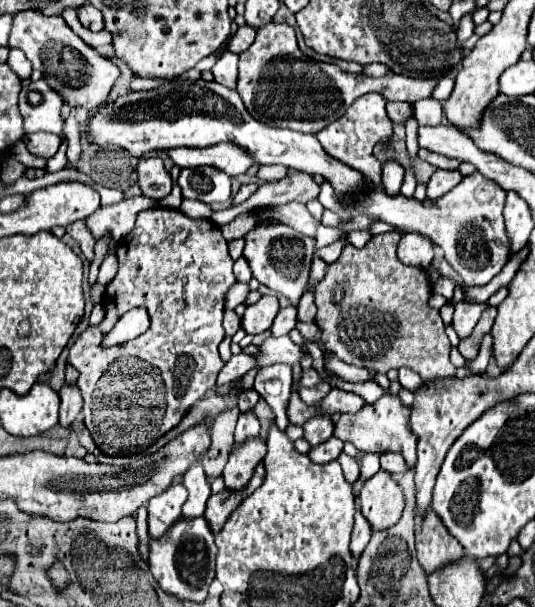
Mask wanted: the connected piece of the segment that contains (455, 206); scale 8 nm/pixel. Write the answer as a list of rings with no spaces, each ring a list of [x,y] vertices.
[[[181,81],[153,91],[133,91],[119,97],[115,103],[97,111],[91,123],[91,137],[99,147],[117,145],[135,157],[141,157],[147,151],[211,147],[221,141],[231,141],[245,147],[257,165],[279,163],[289,169],[317,173],[331,183],[335,195],[355,213],[375,217],[401,231],[413,231],[429,237],[445,251],[445,261],[459,273],[465,285],[489,283],[511,257],[509,237],[505,235],[503,223],[505,191],[477,171],[467,175],[455,189],[439,199],[425,199],[421,203],[401,193],[389,195],[383,185],[369,185],[361,171],[325,155],[317,137],[259,123],[245,111],[239,93],[229,91],[229,87],[221,87],[217,81]]]

